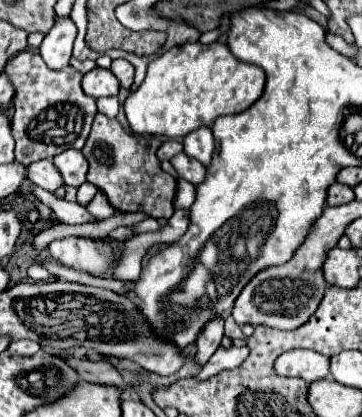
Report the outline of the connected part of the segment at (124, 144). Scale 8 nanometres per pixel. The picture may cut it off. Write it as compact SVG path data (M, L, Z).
M102 113L96 115L90 137L82 149L90 163L88 181L92 181L110 201L116 211L124 213L146 213L154 219L170 219L174 209L172 201L176 195L176 179L160 169L156 149L160 141L156 137L134 137L124 127Z

